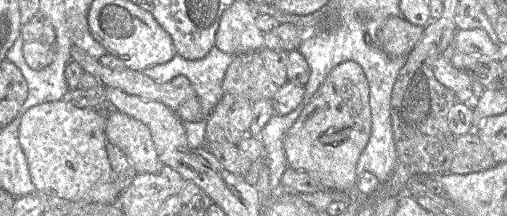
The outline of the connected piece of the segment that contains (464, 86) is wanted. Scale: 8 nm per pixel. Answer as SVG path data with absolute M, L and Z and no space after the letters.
M453 47L440 56L433 64L433 73L436 80L452 90L459 103L465 103L473 96L472 79L464 72L456 69L450 62Z

